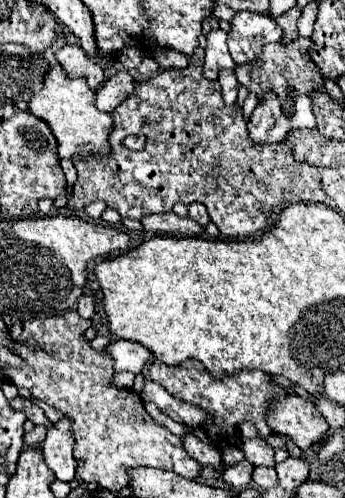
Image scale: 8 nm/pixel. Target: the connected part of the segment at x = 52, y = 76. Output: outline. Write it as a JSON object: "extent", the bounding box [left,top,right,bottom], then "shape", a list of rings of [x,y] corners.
{"extent":[28,37,112,160],"shape":[[[58,37],[53,46],[44,52],[44,58],[48,60],[48,72],[44,76],[42,90],[30,98],[28,110],[36,118],[44,120],[50,126],[50,130],[58,142],[58,156],[70,160],[74,154],[92,156],[98,152],[108,152],[108,148],[110,148],[108,134],[112,128],[112,116],[106,112],[98,112],[94,108],[96,92],[90,90],[84,80],[70,80],[62,72],[62,66],[58,64],[54,53],[64,47],[66,43],[64,37]]]}

